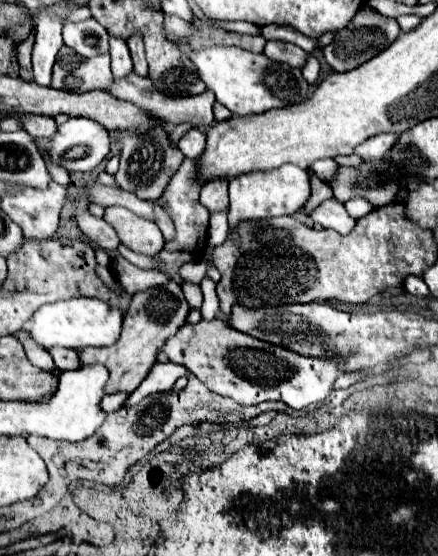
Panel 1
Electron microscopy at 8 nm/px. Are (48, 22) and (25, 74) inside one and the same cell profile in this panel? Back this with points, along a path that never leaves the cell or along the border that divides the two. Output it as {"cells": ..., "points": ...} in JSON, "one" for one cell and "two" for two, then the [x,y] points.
{"cells":"two","points":[[34,80],[32,52],[33,45],[35,45],[35,33],[37,33],[35,25]]}

